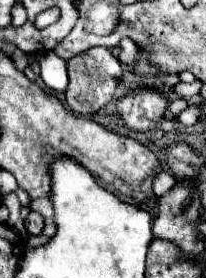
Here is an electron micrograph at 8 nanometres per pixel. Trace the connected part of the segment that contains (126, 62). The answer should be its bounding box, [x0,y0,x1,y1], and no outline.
[118,39,138,71]

